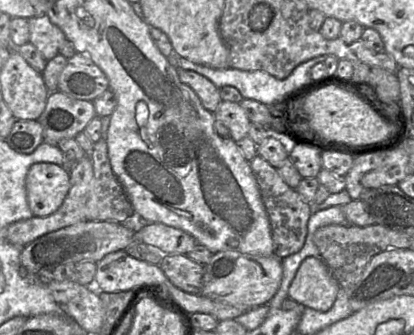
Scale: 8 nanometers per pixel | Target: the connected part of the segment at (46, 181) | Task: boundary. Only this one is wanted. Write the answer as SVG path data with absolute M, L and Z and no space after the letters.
M54 163L33 164L25 179L29 208L36 217L46 217L62 205L70 189L70 172Z

